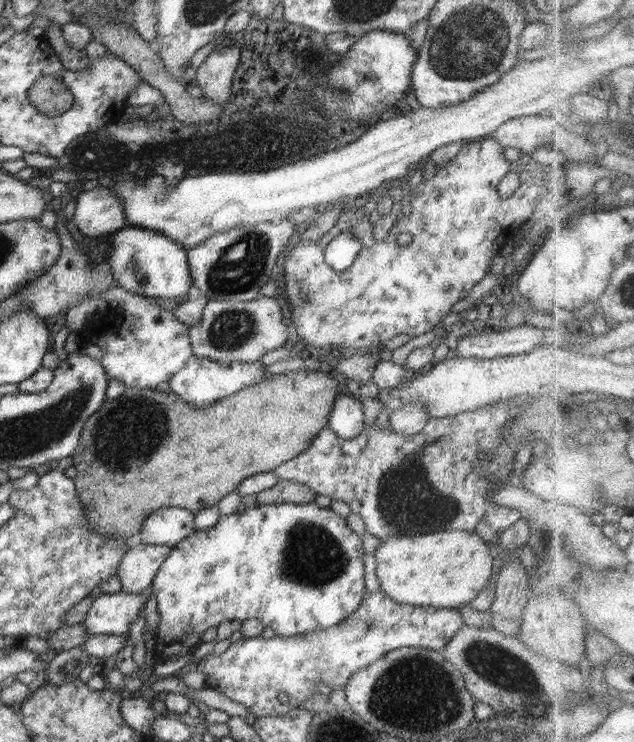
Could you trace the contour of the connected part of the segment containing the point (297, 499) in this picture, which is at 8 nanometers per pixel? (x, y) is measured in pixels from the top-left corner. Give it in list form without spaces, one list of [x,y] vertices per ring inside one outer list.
[[[280,480],[273,488],[256,494],[257,505],[276,505],[278,503],[315,503],[317,494],[308,486],[296,482]]]

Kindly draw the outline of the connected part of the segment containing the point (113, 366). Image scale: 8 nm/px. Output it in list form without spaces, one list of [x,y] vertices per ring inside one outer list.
[[[119,284],[106,290],[96,298],[84,298],[80,304],[72,306],[65,314],[65,334],[80,337],[83,353],[100,361],[108,373],[108,380],[121,380],[128,388],[157,390],[158,384],[169,381],[185,362],[193,355],[188,338],[189,326],[180,322],[172,310],[166,310],[156,303],[156,300],[134,294]]]

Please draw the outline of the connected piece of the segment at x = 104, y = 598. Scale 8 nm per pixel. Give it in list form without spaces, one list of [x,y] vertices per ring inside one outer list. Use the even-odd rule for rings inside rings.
[[[150,588],[139,594],[125,594],[122,591],[117,594],[104,593],[94,600],[82,623],[92,635],[126,634],[130,624],[147,606],[151,593]]]

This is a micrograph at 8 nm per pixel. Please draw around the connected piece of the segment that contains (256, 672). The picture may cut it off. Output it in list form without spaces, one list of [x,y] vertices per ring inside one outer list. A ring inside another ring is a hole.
[[[382,591],[372,592],[352,615],[332,628],[290,638],[242,637],[224,653],[208,655],[202,672],[207,676],[207,687],[248,707],[251,716],[275,717],[310,701],[319,692],[320,682],[332,690],[344,690],[352,674],[391,650],[420,647],[441,652],[463,625],[458,609],[413,606],[392,601]],[[278,694],[288,694],[288,704],[280,702]]]

